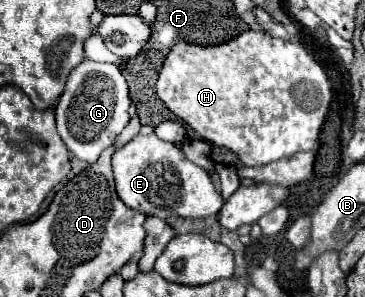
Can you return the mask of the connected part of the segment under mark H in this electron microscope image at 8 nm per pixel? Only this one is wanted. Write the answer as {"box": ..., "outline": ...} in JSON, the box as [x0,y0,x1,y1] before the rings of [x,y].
{"box":[156,29,332,167],"outline":[[[252,29],[242,31],[224,45],[176,43],[160,69],[156,93],[202,139],[234,151],[246,167],[268,165],[296,153],[314,153],[315,161],[320,129],[332,101],[332,87],[324,68],[302,43],[274,39],[264,31]]]}

